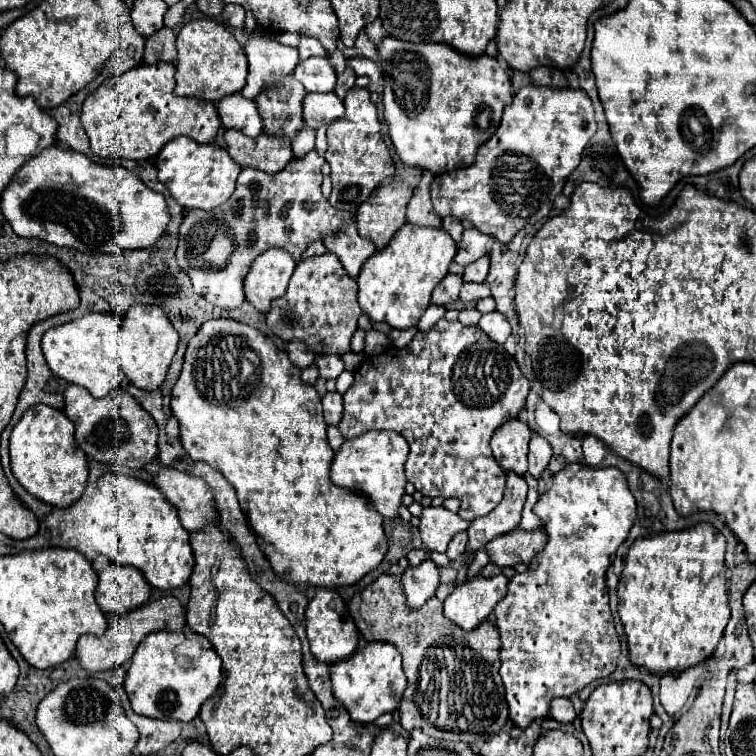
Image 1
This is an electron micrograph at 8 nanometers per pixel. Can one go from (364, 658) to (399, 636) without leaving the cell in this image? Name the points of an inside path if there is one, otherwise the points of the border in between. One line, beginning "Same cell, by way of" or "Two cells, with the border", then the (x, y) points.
Two cells, with the border (368, 642), (382, 641), (393, 644), (401, 654), (402, 668), (408, 685), (403, 693), (398, 709)

